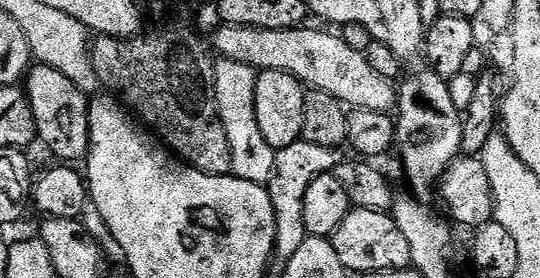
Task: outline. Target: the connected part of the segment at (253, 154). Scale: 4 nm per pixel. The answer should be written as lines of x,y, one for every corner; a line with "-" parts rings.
221,59
216,64
216,69
217,113
227,133
227,141
231,141
232,174
243,181
268,184
277,152
271,149
271,145
267,145
267,141
263,141
263,133
259,133
259,121
255,121
255,85
258,72
230,59

